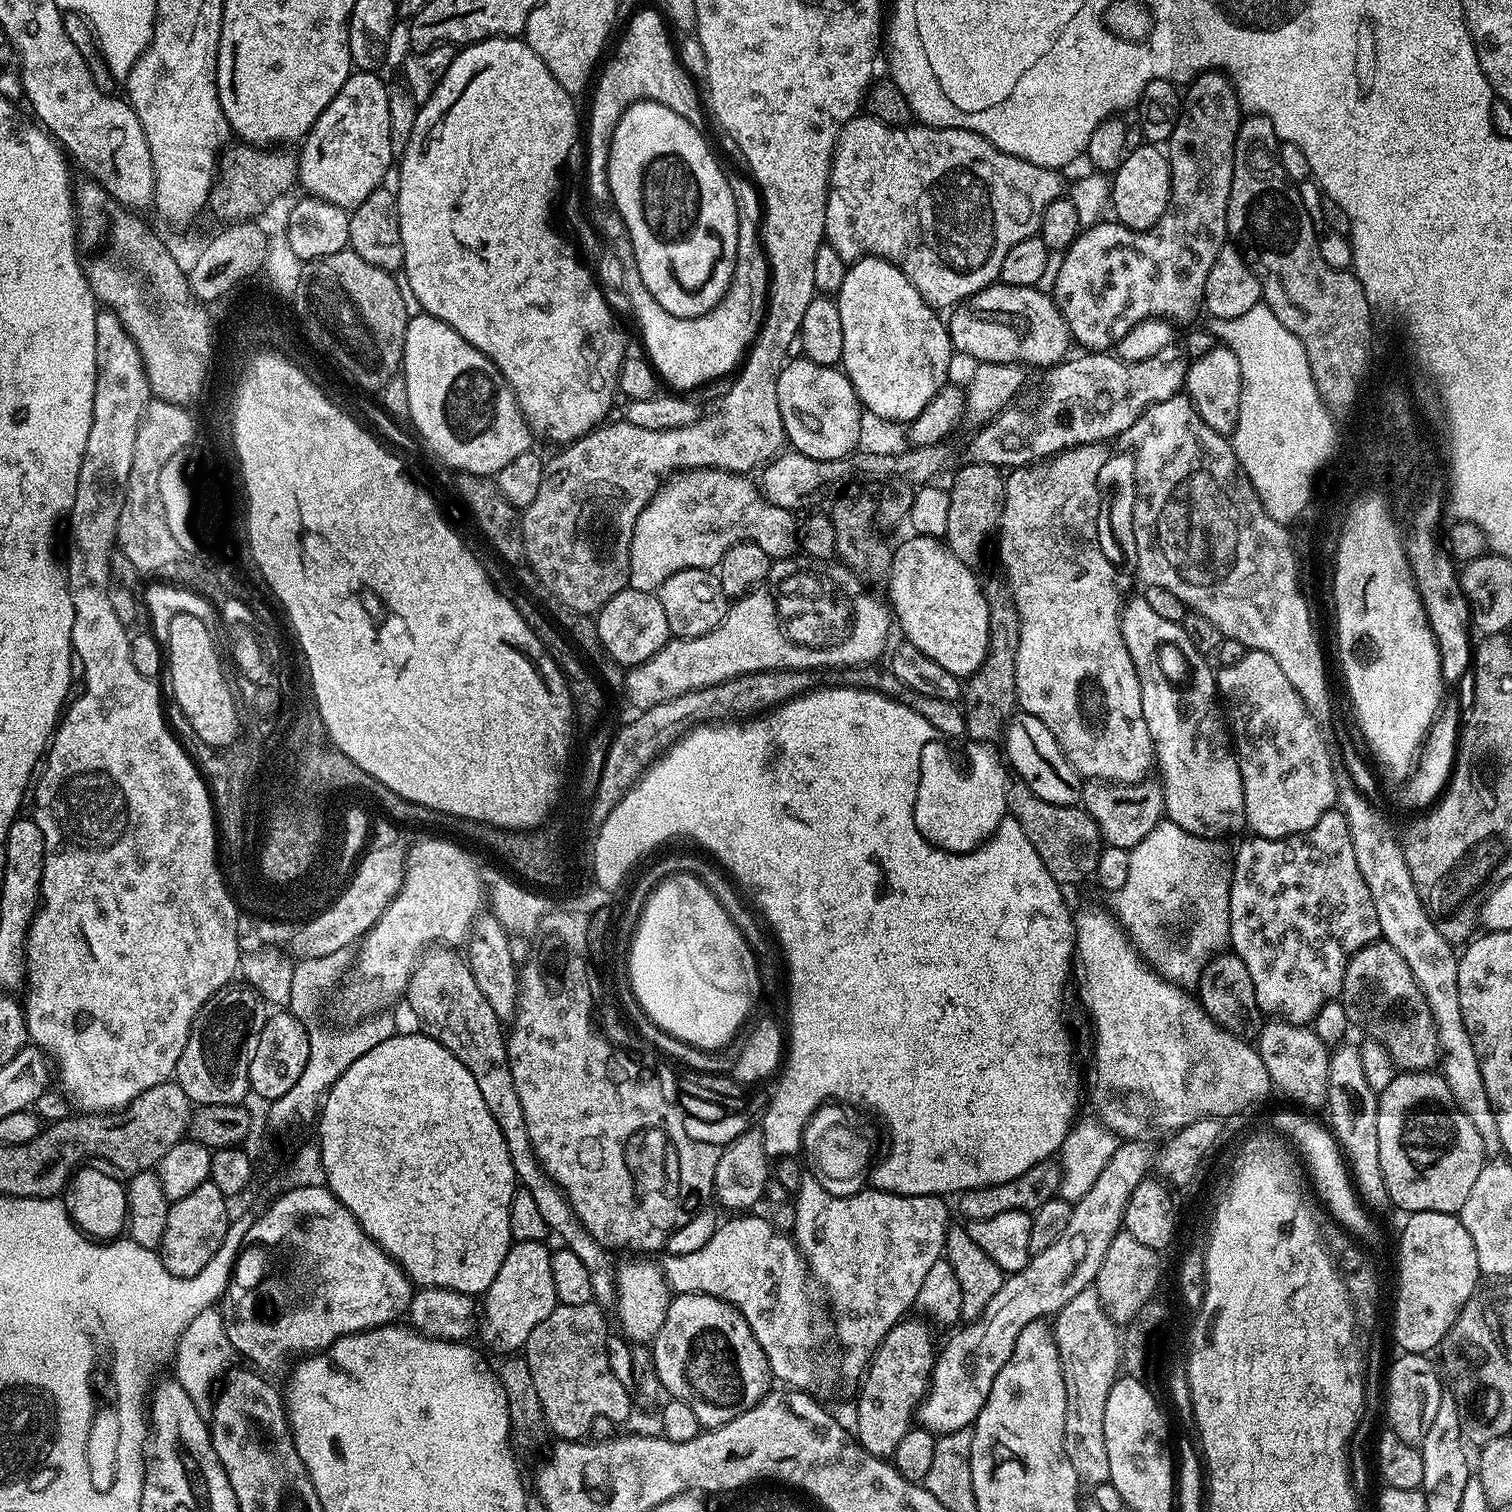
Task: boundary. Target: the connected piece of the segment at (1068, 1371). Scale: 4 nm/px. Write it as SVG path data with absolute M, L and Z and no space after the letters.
M1095 1287L1082 1290L1082 1294L1074 1294L1074 1298L1062 1306L1062 1310L1054 1317L1054 1331L1066 1382L1066 1458L1070 1458L1074 1474L1078 1474L1085 1485L1107 1484L1110 1481L1110 1458L1106 1458L1104 1433L1106 1394L1110 1394L1110 1386L1114 1386L1122 1368L1121 1333Z

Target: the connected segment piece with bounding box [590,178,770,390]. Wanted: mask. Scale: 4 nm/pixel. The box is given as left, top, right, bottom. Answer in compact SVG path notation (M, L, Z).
M735 178L729 179L728 185L734 194L734 206L738 210L738 250L736 251L736 272L732 276L732 281L730 282L726 295L724 295L711 310L709 310L706 314L702 314L698 318L678 318L674 314L670 314L666 310L662 310L662 306L658 306L658 302L654 302L654 298L650 294L650 290L646 290L646 286L642 282L642 274L638 274L638 262L634 258L634 246L630 242L630 234L626 230L626 226L622 222L622 218L619 214L617 214L611 203L597 205L591 209L593 211L592 214L590 212L591 223L594 225L595 230L599 235L599 239L602 241L602 247L598 252L600 265L598 265L597 268L594 268L595 275L598 277L600 289L603 290L606 302L612 307L613 313L619 314L621 317L623 317L622 315L629 316L629 318L636 323L636 328L640 331L640 340L644 343L644 349L642 349L643 355L646 357L648 363L655 368L657 377L659 377L663 383L665 380L665 382L672 387L669 389L672 390L684 390L680 388L700 388L703 384L708 384L711 380L716 380L719 376L726 375L727 372L729 372L729 374L735 373L738 365L745 359L748 349L751 348L753 340L756 339L756 333L759 332L761 324L764 323L766 301L768 299L768 286L770 283L770 269L768 267L768 258L764 255L762 232L760 229L762 224L762 201L760 199L760 193L755 183L748 178L745 178L745 180L735 180Z

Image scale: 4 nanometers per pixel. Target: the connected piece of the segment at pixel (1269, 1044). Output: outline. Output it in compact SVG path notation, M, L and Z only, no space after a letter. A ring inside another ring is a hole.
M1272 1018L1261 1023L1258 1033L1258 1051L1273 1085L1281 1088L1292 1100L1305 1109L1323 1109L1328 1103L1328 1057L1329 1045L1323 1044L1311 1027L1292 1024L1283 1018Z

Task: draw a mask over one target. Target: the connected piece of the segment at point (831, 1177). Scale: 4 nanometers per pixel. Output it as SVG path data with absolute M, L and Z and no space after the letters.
M838 1104L821 1105L808 1120L802 1141L802 1150L811 1166L811 1175L824 1190L835 1197L853 1196L861 1191L871 1165L867 1140L850 1128L843 1111L845 1112L845 1109Z

